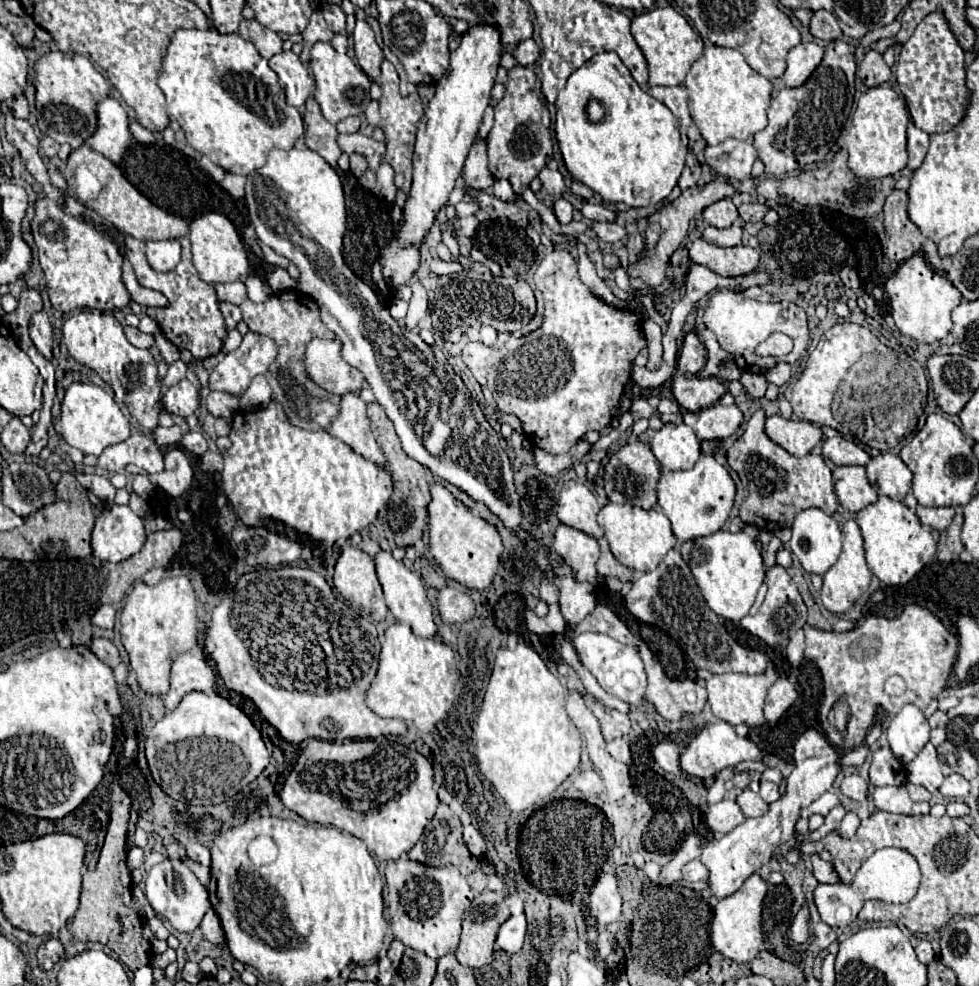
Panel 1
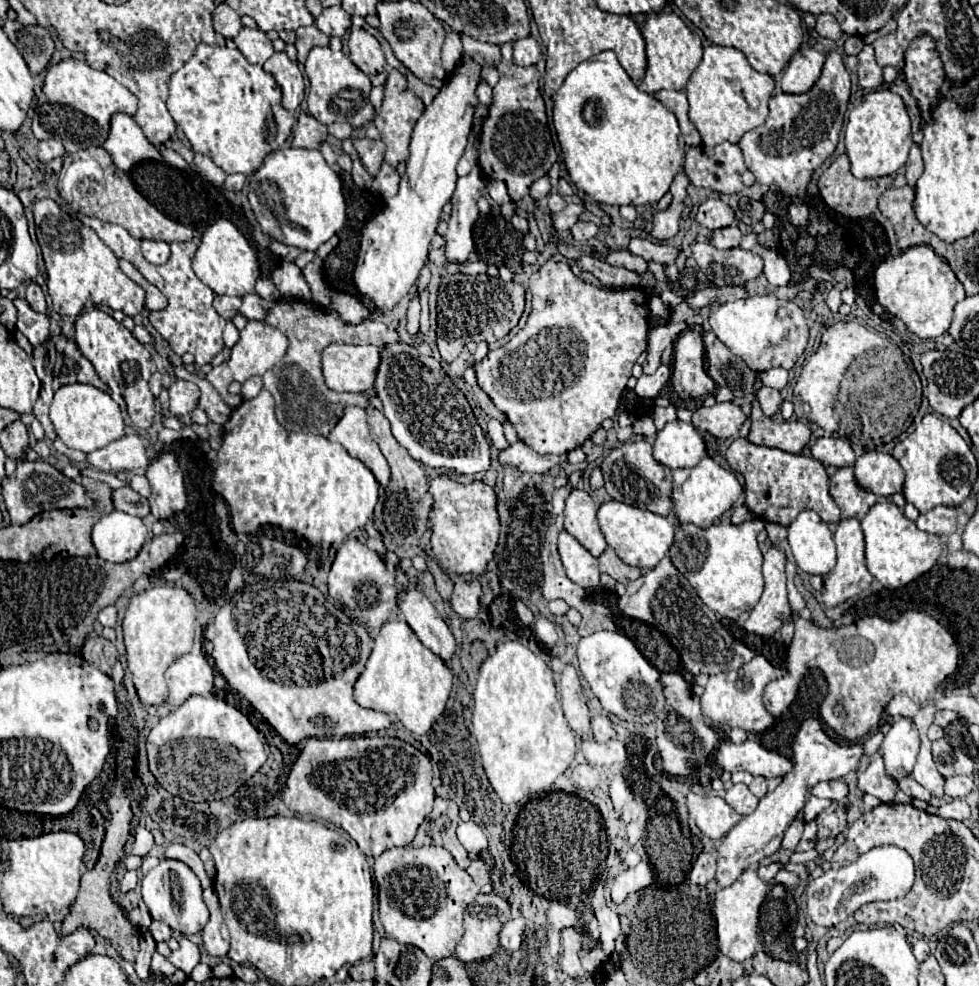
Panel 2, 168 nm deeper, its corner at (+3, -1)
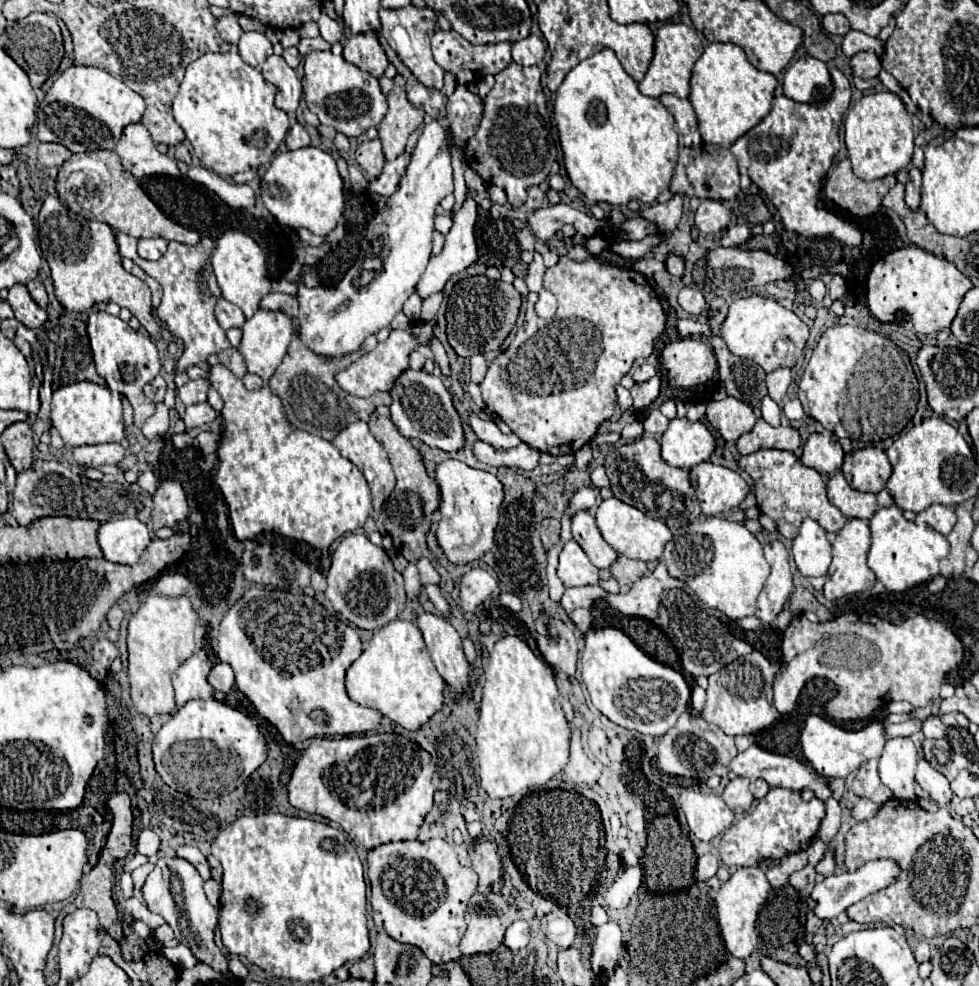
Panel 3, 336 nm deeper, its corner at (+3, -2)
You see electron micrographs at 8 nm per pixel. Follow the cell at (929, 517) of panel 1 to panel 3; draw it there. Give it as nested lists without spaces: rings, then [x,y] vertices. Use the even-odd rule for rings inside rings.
[[[933,504],[927,510],[919,512],[915,518],[915,524],[927,524],[931,528],[935,528],[937,532],[941,532],[943,536],[947,536],[953,526],[955,526],[957,518],[955,518],[955,510],[941,506],[941,504]]]

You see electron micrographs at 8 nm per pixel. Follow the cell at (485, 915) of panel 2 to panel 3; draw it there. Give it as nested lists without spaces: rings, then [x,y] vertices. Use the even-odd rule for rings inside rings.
[[[473,894],[465,912],[467,932],[461,938],[463,954],[493,952],[503,942],[503,934],[515,922],[519,910],[511,896]]]

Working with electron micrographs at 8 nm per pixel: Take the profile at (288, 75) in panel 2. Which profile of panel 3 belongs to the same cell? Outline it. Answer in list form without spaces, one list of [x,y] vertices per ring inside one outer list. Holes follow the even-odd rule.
[[[269,56],[267,62],[261,68],[265,80],[269,80],[271,84],[275,84],[277,94],[281,98],[275,98],[275,106],[285,110],[287,114],[295,112],[301,100],[301,80],[297,78],[295,70],[287,66],[287,62],[283,60],[283,56]]]

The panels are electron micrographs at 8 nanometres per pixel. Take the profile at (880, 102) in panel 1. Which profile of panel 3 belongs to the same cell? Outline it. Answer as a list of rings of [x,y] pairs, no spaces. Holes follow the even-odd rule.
[[[873,92],[855,102],[845,118],[845,144],[853,172],[863,180],[877,180],[907,168],[913,158],[913,130],[901,98],[891,92]]]

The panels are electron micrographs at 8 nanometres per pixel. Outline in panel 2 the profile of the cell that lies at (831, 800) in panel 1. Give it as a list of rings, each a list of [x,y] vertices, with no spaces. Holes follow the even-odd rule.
[[[809,797],[809,801],[807,801],[807,805],[805,805],[805,821],[811,821],[811,819],[815,819],[823,809],[827,809],[831,805],[831,801],[829,799],[819,799],[819,797]]]

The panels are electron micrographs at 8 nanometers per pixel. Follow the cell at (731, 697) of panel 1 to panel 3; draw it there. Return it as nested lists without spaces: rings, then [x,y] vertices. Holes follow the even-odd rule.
[[[753,650],[745,660],[741,660],[741,666],[735,672],[729,668],[721,668],[719,672],[709,676],[709,688],[707,688],[707,702],[701,712],[701,718],[717,724],[725,734],[739,736],[739,734],[753,734],[767,726],[771,726],[779,712],[773,706],[773,678],[775,678],[775,666],[769,664],[769,660]]]

